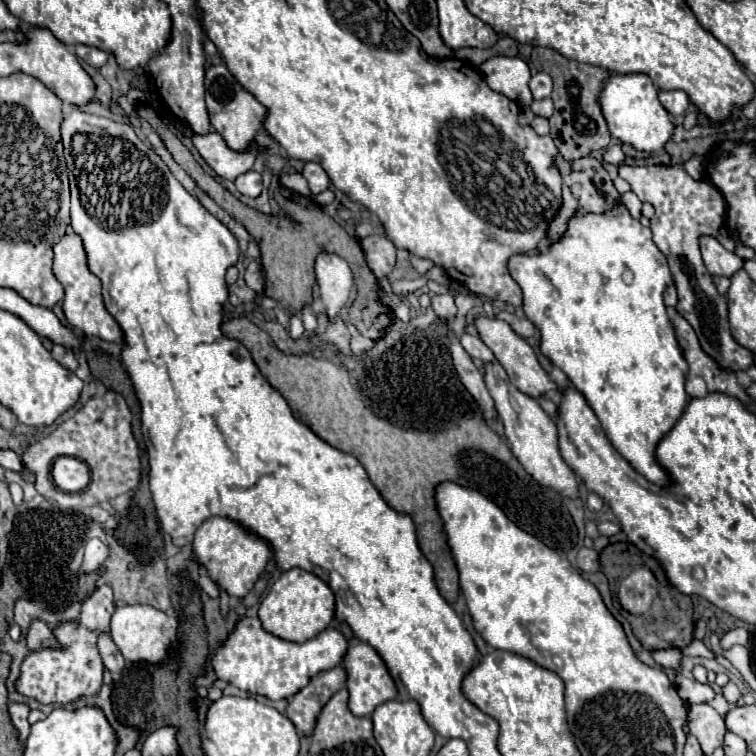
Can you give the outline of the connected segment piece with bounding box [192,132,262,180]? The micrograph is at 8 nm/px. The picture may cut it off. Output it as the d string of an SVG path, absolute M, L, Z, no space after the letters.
M210 132L206 136L194 136L194 146L206 164L224 180L236 180L236 176L248 172L254 166L258 152L262 150L256 142L256 148L248 148L248 152L232 150L224 144L224 138L218 132Z

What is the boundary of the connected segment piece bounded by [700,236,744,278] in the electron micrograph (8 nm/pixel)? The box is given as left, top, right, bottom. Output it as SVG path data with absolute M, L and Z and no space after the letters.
M700 236L700 250L704 252L704 262L710 274L716 276L732 276L742 268L742 258L734 252L728 252L714 236Z

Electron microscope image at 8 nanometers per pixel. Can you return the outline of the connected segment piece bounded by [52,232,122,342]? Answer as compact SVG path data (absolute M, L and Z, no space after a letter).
M68 232L54 246L54 268L52 270L66 292L62 310L64 310L66 320L70 322L70 326L80 330L86 336L98 336L98 338L108 340L108 342L122 342L122 330L116 324L116 320L108 314L108 310L104 308L102 294L100 294L100 280L88 270L86 252L82 248L82 240L78 234Z

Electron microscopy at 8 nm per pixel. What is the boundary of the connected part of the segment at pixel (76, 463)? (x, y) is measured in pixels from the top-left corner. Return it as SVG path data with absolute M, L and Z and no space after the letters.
M58 456L52 466L52 478L62 492L80 492L90 484L90 470L78 458Z

